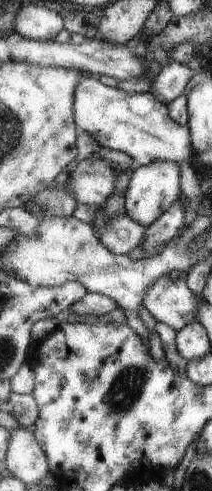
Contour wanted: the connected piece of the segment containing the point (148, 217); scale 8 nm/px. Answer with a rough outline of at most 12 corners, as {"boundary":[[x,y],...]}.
{"boundary":[[175,162],[133,168],[125,215],[144,228],[179,193]]}

